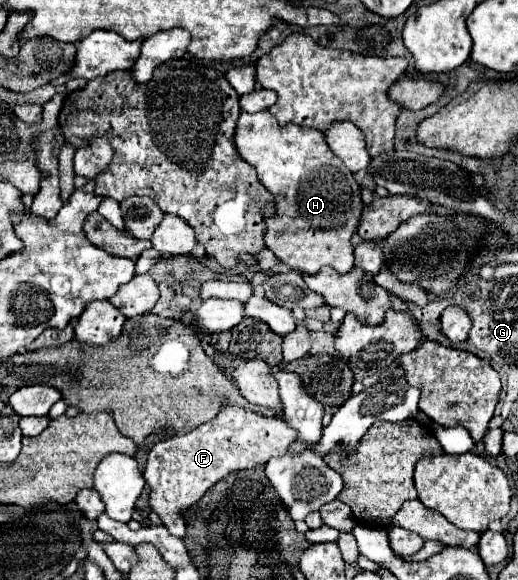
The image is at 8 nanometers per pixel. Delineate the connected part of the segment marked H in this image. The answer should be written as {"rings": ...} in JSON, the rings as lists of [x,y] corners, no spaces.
{"rings":[[[266,109],[258,113],[240,113],[238,127],[236,127],[236,149],[258,173],[260,183],[272,193],[274,213],[266,213],[266,247],[286,265],[302,273],[318,273],[320,267],[330,265],[338,273],[348,273],[354,267],[354,247],[352,235],[358,229],[358,221],[362,215],[362,199],[360,199],[360,185],[354,179],[354,173],[342,165],[342,161],[330,151],[328,143],[324,141],[324,133],[314,127],[300,127],[300,125],[284,125],[280,127],[276,117]]]}

